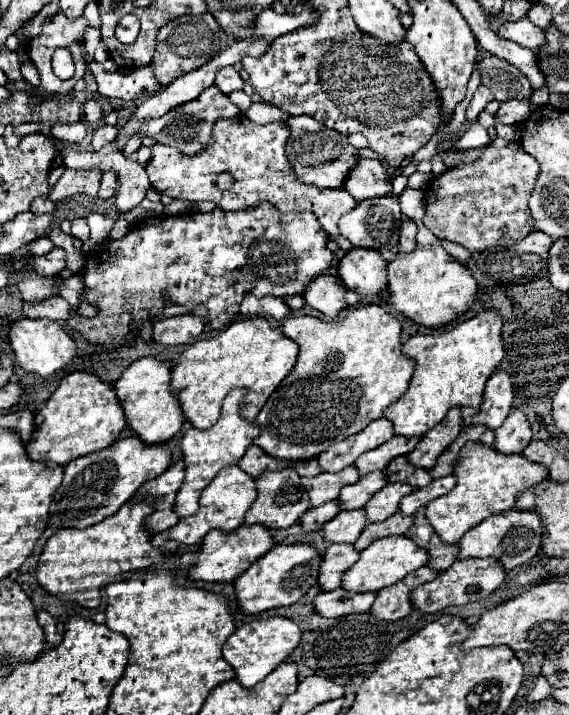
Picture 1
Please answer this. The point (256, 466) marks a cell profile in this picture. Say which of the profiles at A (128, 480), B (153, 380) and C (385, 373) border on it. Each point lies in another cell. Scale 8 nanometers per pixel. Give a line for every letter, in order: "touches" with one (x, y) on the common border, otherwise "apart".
A: apart
B: apart
C: touches (269, 453)

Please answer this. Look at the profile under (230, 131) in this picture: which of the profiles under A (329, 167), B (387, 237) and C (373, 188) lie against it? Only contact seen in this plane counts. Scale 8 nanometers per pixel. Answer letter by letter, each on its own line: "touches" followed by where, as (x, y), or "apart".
A: touches (294, 172)
B: touches (342, 215)
C: touches (349, 194)

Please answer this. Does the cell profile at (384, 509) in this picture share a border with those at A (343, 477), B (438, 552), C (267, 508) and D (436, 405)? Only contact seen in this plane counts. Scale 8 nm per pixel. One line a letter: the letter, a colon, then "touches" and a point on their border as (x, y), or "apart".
A: apart
B: apart
C: apart
D: apart

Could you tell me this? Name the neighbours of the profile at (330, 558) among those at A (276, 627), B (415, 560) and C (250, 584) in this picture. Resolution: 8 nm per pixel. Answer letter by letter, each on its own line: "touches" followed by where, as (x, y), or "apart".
A: apart
B: touches (349, 567)
C: touches (319, 569)

